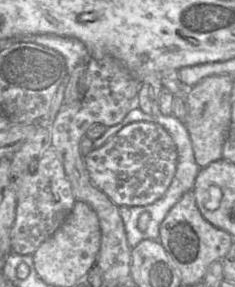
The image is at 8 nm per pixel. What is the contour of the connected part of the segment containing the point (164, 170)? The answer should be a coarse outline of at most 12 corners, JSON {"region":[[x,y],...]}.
{"region":[[128,124],[85,156],[117,206],[161,198],[177,149],[159,124]]}

